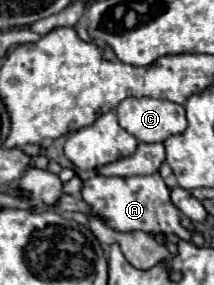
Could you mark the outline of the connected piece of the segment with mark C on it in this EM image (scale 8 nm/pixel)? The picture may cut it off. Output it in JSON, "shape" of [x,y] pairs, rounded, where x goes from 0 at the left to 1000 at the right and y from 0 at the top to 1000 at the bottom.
{"shape":[[[593,340],[556,361],[547,375],[547,411],[556,411],[556,439],[612,467],[621,481],[640,481],[668,502],[762,502],[780,481],[855,467],[874,453],[874,418],[864,418],[864,375],[808,354],[771,354],[771,347],[715,347],[715,340]]]}

